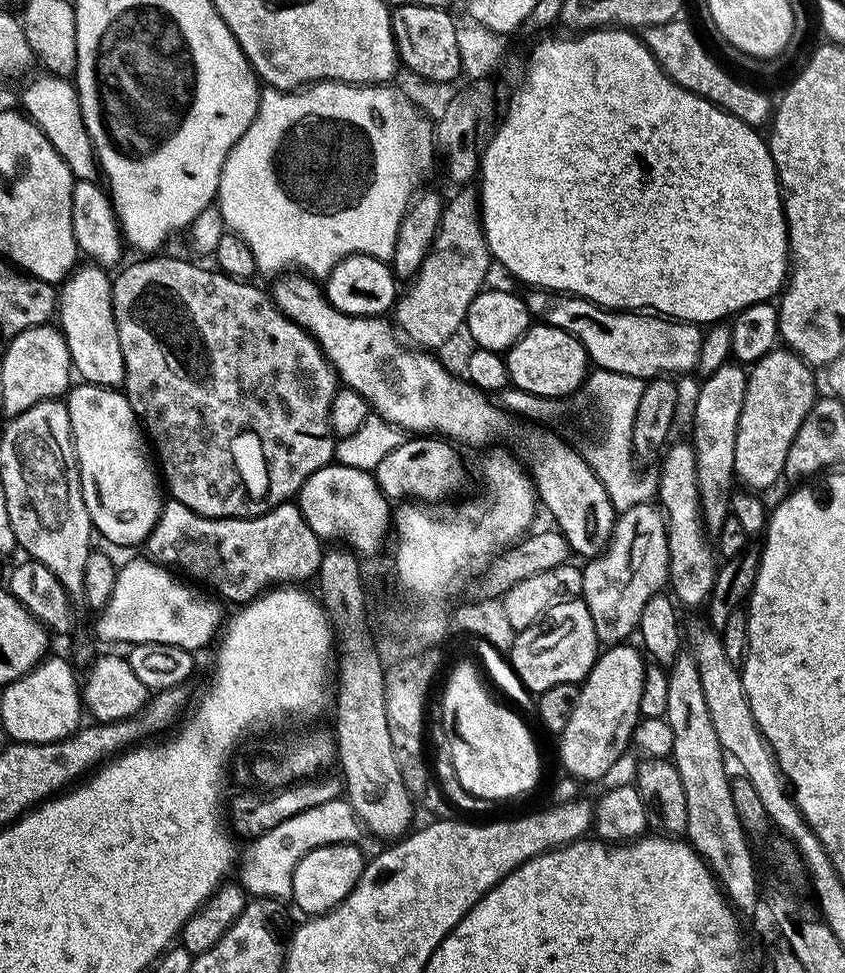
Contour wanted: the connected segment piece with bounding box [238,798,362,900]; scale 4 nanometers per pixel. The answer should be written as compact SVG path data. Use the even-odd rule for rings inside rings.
M339 798L337 800L332 800L330 802L326 802L324 804L320 804L318 806L314 806L312 808L308 808L308 810L304 810L304 812L300 812L294 816L290 816L290 818L286 818L286 820L282 820L280 824L277 826L274 826L274 828L268 830L265 834L262 836L256 838L249 846L251 846L250 851L248 851L245 856L243 853L243 856L240 860L240 877L238 877L238 882L241 886L241 888L245 891L245 893L252 898L255 899L273 899L273 900L288 900L292 897L293 892L293 872L296 869L297 863L302 859L302 857L305 856L310 850L321 848L324 845L332 845L332 844L345 844L345 843L355 843L358 840L358 836L362 833L362 826L357 819L357 817L354 815L352 811L352 806L347 802L345 799Z

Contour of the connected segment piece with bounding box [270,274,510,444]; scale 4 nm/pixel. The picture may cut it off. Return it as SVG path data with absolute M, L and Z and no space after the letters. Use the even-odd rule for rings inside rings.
M284 274L277 280L280 281L270 288L270 295L276 307L316 339L317 346L324 351L324 357L332 363L337 377L347 387L353 388L356 392L370 394L367 397L368 406L375 415L381 416L386 422L408 434L439 434L449 441L461 440L464 444L484 444L487 440L498 439L500 432L507 430L509 413L501 410L497 405L496 409L488 401L491 399L473 384L463 379L452 380L451 374L432 357L435 355L405 346L401 337L394 331L393 325L389 321L389 325L387 324L387 319L379 316L342 314L324 297L321 287L307 275Z

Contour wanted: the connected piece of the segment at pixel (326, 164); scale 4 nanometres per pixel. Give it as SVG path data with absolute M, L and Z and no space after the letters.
M317 82L299 90L265 87L261 91L256 117L250 122L246 134L238 138L238 142L232 147L222 166L218 193L218 207L224 219L225 229L244 240L245 245L253 252L254 262L261 273L264 271L280 274L285 270L299 270L312 278L327 278L330 270L334 270L334 266L342 258L352 256L355 252L385 262L391 261L398 226L402 222L404 211L408 209L410 197L417 191L416 183L419 182L420 175L431 166L432 162L434 163L434 130L430 122L428 124L416 113L415 106L404 93L388 87L392 86Z

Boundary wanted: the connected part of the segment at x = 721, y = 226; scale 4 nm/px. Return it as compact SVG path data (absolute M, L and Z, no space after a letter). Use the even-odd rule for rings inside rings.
M609 26L564 35L533 46L528 56L524 81L513 90L508 109L504 112L504 121L497 126L496 133L489 138L488 145L483 145L480 153L480 225L484 228L484 237L493 261L501 264L514 279L529 284L527 287L532 290L580 296L609 310L647 310L697 326L727 321L751 304L771 301L786 283L790 257L788 225L784 223L780 184L776 180L776 168L772 165L767 139L763 135L760 137L753 125L743 124L730 113L714 107L709 100L703 100L701 96L695 96L693 92L687 92L675 84L660 69L660 63L635 31Z

